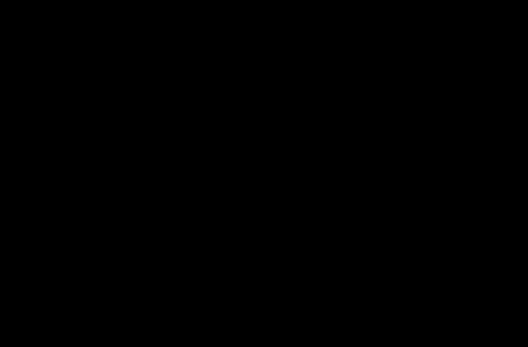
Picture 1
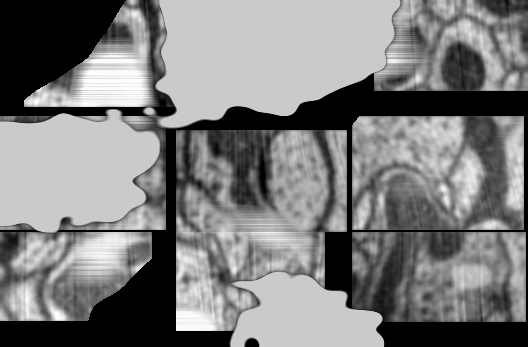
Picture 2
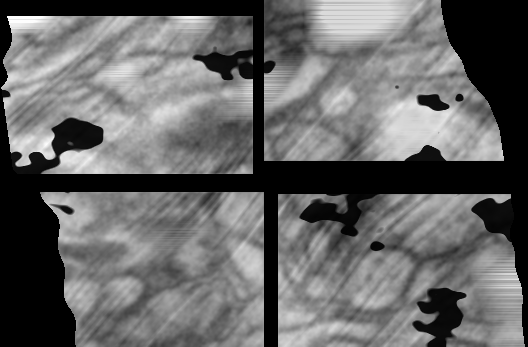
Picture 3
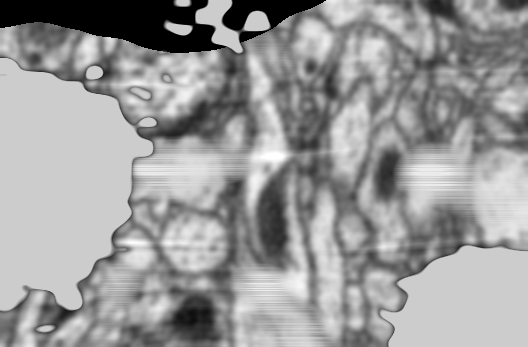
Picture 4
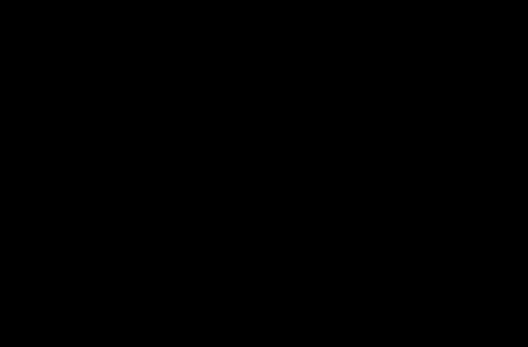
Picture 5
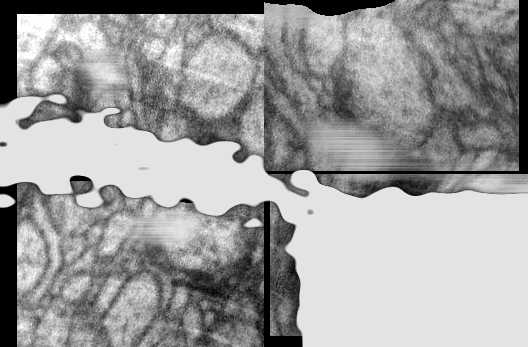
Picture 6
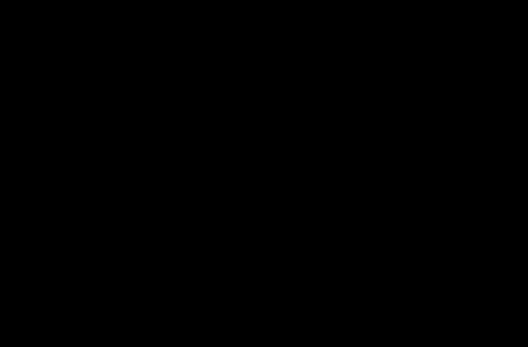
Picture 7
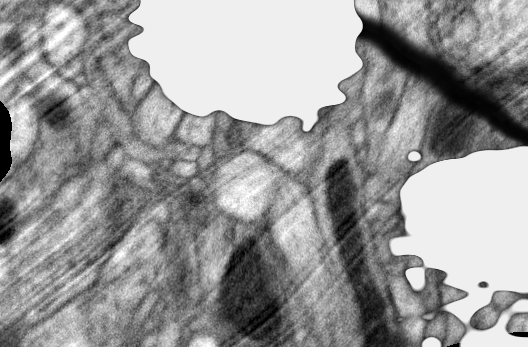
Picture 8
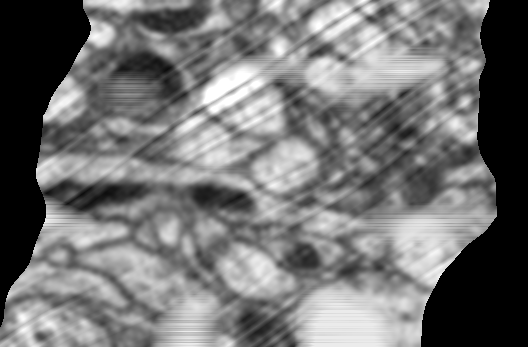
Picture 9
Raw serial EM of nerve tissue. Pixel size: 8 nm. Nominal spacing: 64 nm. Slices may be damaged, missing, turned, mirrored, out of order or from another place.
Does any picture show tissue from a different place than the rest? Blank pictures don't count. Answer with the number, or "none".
2

